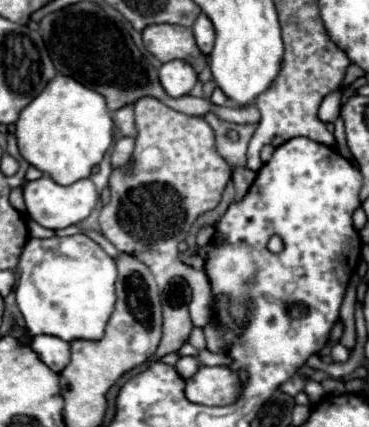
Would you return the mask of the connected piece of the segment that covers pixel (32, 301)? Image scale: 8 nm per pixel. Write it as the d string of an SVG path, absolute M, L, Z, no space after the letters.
M86 234L66 238L30 238L18 264L16 304L26 320L28 332L58 336L66 342L84 338L100 340L114 312L114 260Z

